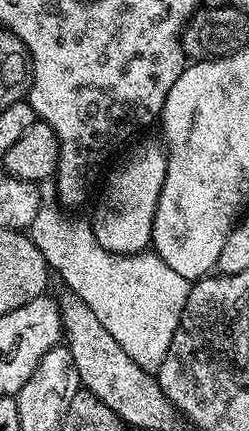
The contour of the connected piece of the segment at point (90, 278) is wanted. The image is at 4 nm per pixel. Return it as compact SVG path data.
M47 205L40 206L37 217L33 217L29 234L31 239L41 249L48 268L63 278L68 292L77 296L93 313L97 313L97 321L105 325L105 329L113 335L125 353L141 365L141 369L158 372L161 361L165 361L165 353L173 341L173 333L177 333L177 325L181 321L181 313L185 309L185 301L191 292L191 283L185 277L169 269L165 261L156 255L154 250L138 251L135 255L118 255L105 249L97 241L95 228L90 222L83 219L70 219L62 210L54 211Z

